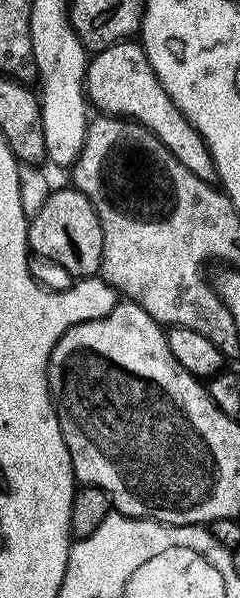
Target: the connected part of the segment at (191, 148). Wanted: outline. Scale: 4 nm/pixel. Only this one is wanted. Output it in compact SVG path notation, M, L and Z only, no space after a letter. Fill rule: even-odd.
M138 41L113 42L104 50L98 51L87 63L85 93L90 105L94 109L96 106L100 115L122 116L139 123L142 129L152 130L161 140L161 144L165 144L165 148L169 148L169 152L173 152L173 156L177 156L177 160L185 164L189 172L193 172L193 176L203 182L216 181L215 165L203 137L191 127L185 115L173 104L173 100L157 80L147 53Z

